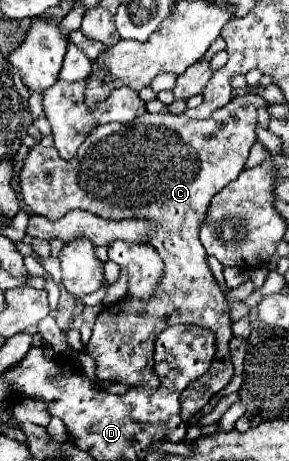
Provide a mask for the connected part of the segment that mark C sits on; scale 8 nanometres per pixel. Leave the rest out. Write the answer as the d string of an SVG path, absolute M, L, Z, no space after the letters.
M250 93L244 97L234 97L228 105L218 109L206 121L192 121L184 115L144 113L142 117L138 117L128 125L124 123L100 125L86 137L76 157L70 161L60 159L54 147L44 147L44 145L32 147L20 173L20 193L24 197L24 203L30 207L32 213L44 215L50 221L58 221L70 209L84 209L104 219L144 217L160 225L158 233L150 239L150 245L158 251L158 255L164 261L164 277L158 281L154 295L150 299L138 299L126 295L124 299L108 305L92 325L92 337L86 343L86 353L92 355L92 359L96 361L96 377L100 381L116 381L124 385L140 385L140 381L146 381L148 385L156 385L156 377L152 377L152 349L156 337L166 327L176 323L194 323L214 331L216 355L214 361L210 363L210 369L200 379L192 381L180 397L180 409L182 409L180 417L184 423L190 423L190 419L220 389L224 389L234 375L234 367L230 363L230 349L228 349L228 343L232 339L232 329L230 329L232 321L228 315L224 293L208 269L206 251L200 245L198 231L200 225L204 223L208 203L212 201L214 193L224 189L244 169L250 147L256 141L256 125L258 125L256 113L260 107L266 105L268 105L266 99L262 99L256 93Z

